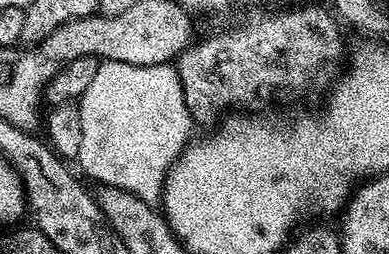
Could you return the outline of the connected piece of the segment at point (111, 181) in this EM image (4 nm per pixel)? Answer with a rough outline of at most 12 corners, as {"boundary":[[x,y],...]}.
{"boundary":[[99,62],[76,160],[145,203],[191,138],[170,63]]}

